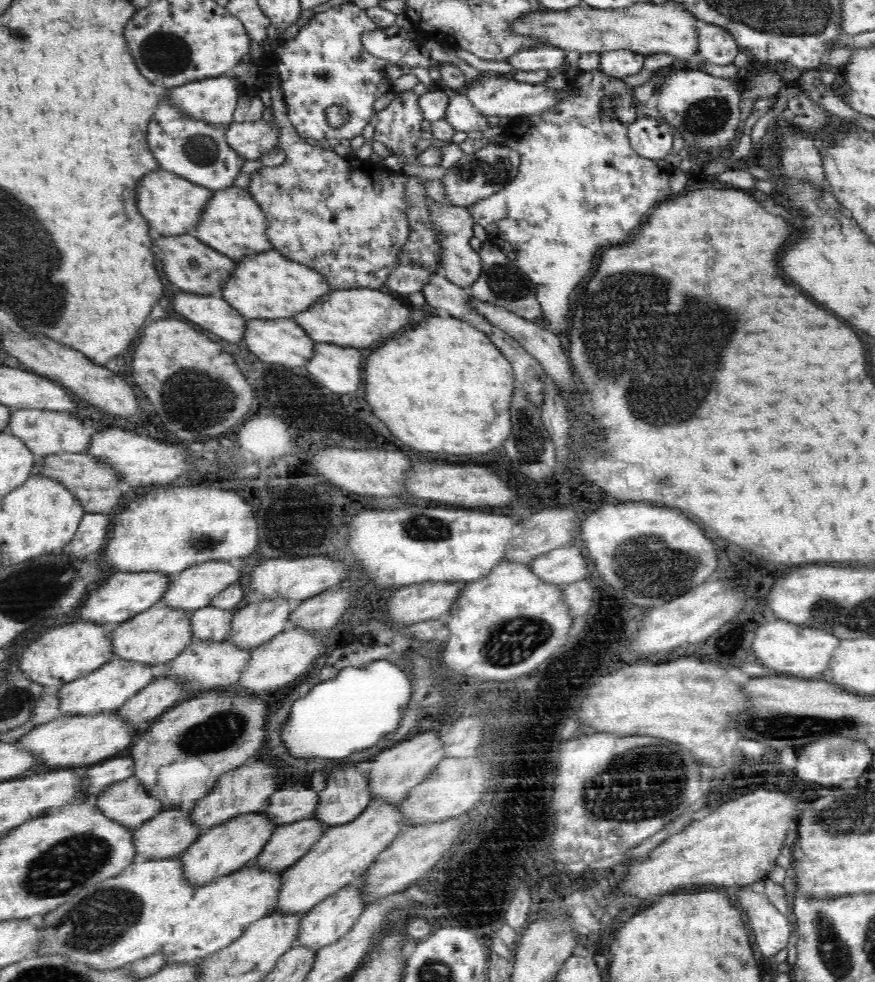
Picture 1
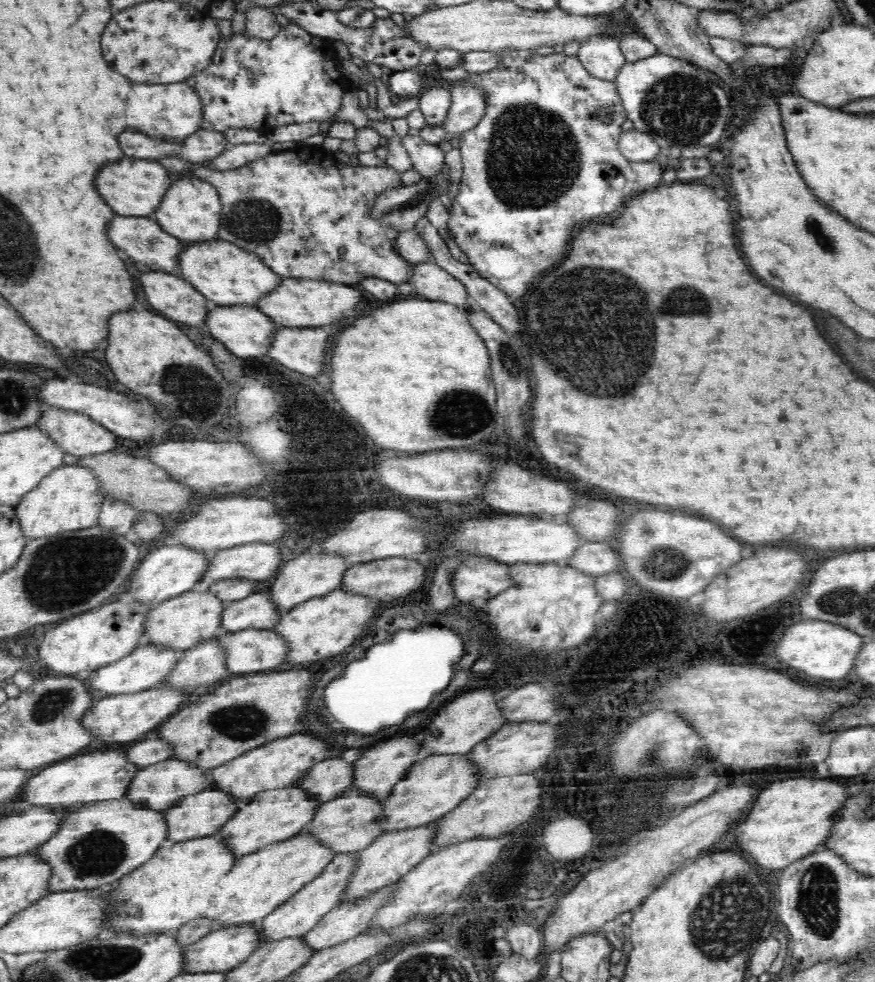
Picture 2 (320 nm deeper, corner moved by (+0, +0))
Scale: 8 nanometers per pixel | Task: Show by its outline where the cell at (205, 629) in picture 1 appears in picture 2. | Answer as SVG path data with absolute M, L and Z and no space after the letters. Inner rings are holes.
M267 589L239 601L225 604L220 612L220 632L233 633L247 628L272 629L280 615L270 606Z

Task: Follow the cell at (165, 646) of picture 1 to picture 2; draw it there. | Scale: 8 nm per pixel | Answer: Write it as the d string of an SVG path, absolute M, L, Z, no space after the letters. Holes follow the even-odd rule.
M194 589L165 600L147 612L142 622L141 643L177 653L197 647L220 633L220 612L224 605L209 590Z

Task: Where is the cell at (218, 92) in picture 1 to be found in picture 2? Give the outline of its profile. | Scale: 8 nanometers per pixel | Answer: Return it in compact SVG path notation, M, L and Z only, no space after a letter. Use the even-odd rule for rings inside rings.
M187 81L172 84L136 84L130 92L130 130L143 131L150 136L177 137L185 140L187 136L203 129L205 124L205 103L200 93Z

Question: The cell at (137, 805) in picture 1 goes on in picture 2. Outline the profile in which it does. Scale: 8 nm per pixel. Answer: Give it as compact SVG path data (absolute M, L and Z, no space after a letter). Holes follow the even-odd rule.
M167 759L160 764L137 770L131 777L123 798L134 806L163 813L172 808L182 797L190 796L205 788L205 774L194 770L194 767L186 766L186 764L175 763L174 760Z

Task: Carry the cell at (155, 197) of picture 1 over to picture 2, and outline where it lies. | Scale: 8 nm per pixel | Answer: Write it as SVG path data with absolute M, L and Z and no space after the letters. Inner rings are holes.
M126 158L122 164L110 164L110 168L98 176L98 188L102 188L102 197L120 216L152 219L169 195L176 176L174 171L166 170L159 162Z

